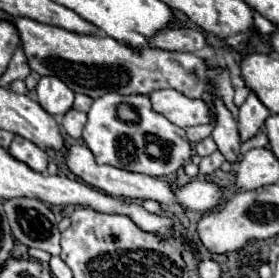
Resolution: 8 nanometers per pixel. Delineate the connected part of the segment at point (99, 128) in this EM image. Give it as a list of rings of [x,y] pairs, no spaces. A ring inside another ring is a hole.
[[[106,93],[94,99],[88,121],[84,127],[82,139],[90,147],[100,165],[112,165],[124,171],[144,173],[150,177],[166,177],[174,175],[184,163],[190,161],[192,149],[190,141],[182,127],[176,127],[160,113],[150,109],[150,101],[146,95],[120,95],[120,93]],[[158,143],[162,149],[162,157],[148,155],[148,145]]]

